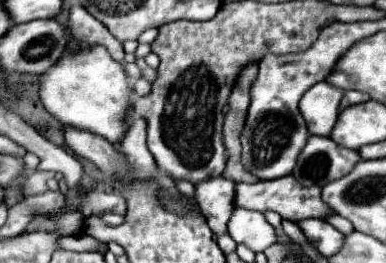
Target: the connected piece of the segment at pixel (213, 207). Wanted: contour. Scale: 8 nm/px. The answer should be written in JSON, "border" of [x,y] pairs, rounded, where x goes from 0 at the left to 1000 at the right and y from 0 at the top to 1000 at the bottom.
{"border":[[[549,673],[503,703],[503,757],[539,833],[549,886],[585,886],[585,848],[606,802],[606,688],[580,673]]]}

